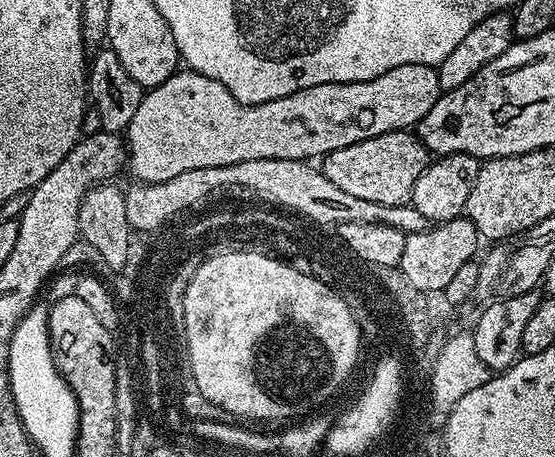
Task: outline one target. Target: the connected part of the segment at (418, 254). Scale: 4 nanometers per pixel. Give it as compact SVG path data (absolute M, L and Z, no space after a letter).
M465 217L450 219L446 223L436 223L427 231L412 233L404 241L404 257L400 264L408 281L423 293L430 291L445 292L448 281L452 281L453 275L466 263L475 258L478 251L480 236L476 225Z

